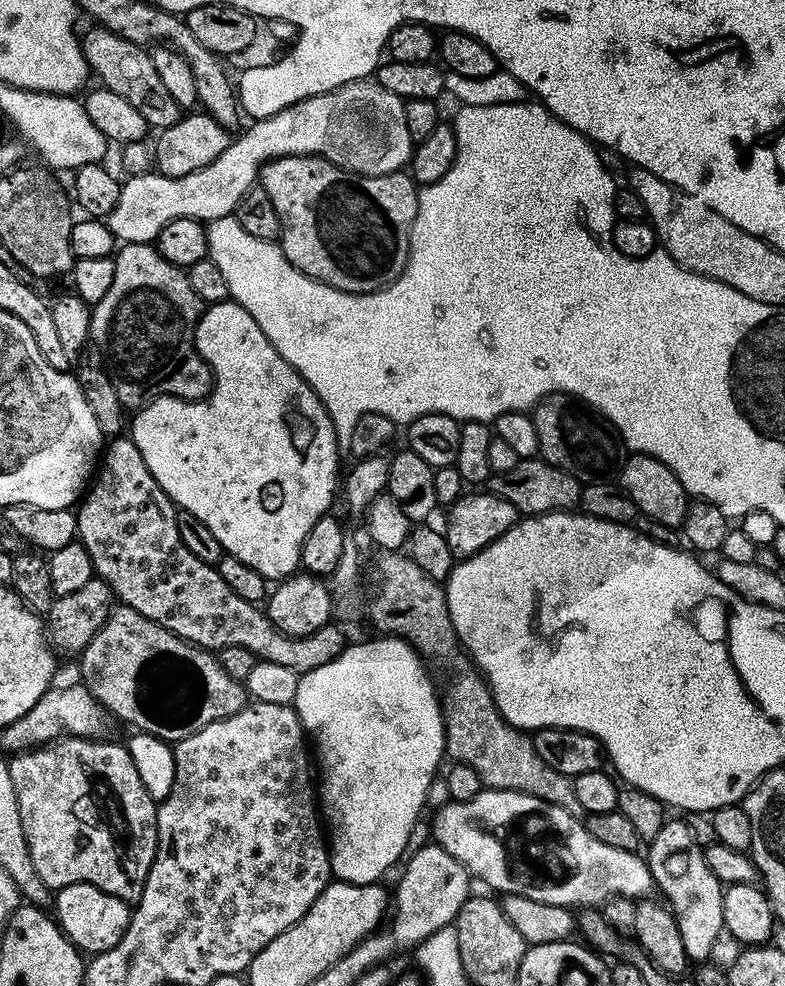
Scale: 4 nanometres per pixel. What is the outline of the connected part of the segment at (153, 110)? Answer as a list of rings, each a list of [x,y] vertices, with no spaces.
[[[92,26],[88,33],[83,33],[82,47],[84,57],[88,63],[91,75],[96,76],[101,85],[114,94],[119,94],[121,98],[126,98],[130,106],[135,106],[146,118],[149,129],[159,130],[174,126],[182,115],[182,109],[170,94],[166,94],[166,86],[162,83],[162,78],[158,78],[158,70],[154,70],[152,53],[147,47],[130,42],[118,34],[114,34],[108,28]]]

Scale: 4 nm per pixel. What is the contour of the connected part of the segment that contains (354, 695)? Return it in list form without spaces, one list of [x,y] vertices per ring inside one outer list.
[[[381,635],[380,640],[368,640],[365,644],[349,643],[337,660],[326,662],[326,666],[318,666],[318,670],[303,673],[298,682],[298,694],[294,701],[294,709],[300,716],[300,724],[314,745],[314,752],[320,755],[318,772],[324,775],[324,792],[322,788],[322,804],[328,807],[328,820],[332,823],[332,840],[330,836],[330,859],[332,861],[332,875],[337,881],[345,884],[375,884],[380,875],[399,857],[405,855],[406,844],[410,838],[410,830],[421,819],[425,811],[427,790],[436,779],[436,767],[440,759],[445,759],[444,749],[444,713],[442,700],[438,695],[438,688],[432,685],[428,677],[429,669],[419,652],[404,640],[397,640],[394,636]]]

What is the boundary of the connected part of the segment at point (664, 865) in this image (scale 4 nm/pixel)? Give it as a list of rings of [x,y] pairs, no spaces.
[[[665,819],[662,830],[658,830],[658,838],[651,840],[647,848],[646,863],[652,883],[658,892],[660,888],[665,896],[663,899],[670,905],[672,917],[678,922],[678,930],[682,930],[682,946],[686,946],[689,961],[707,961],[720,936],[725,935],[722,918],[725,885],[714,878],[710,866],[706,866],[704,848],[694,840],[690,826],[683,819]]]

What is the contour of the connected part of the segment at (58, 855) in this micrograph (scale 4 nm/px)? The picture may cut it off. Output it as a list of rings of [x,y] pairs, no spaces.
[[[84,738],[53,740],[51,744],[41,744],[38,748],[29,748],[27,752],[17,752],[8,760],[14,794],[18,794],[18,814],[22,814],[22,834],[26,834],[30,862],[34,862],[34,870],[38,870],[38,878],[42,878],[45,889],[59,890],[71,884],[89,884],[98,886],[98,890],[106,890],[106,894],[114,894],[114,898],[122,898],[132,906],[140,899],[140,888],[132,885],[127,870],[120,865],[116,840],[96,809],[92,784],[88,781],[88,772],[80,757],[80,752],[86,751],[88,744],[89,741]]]

